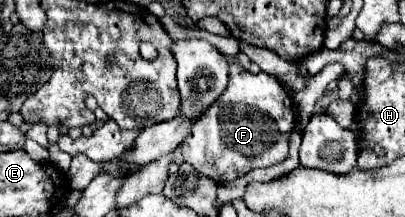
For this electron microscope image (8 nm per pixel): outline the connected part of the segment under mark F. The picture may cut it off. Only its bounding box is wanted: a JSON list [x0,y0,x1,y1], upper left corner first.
[182,63,294,185]

